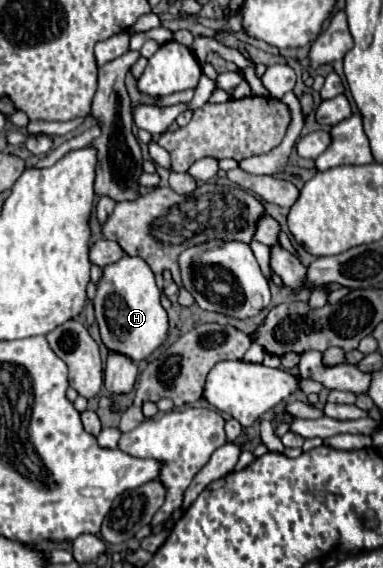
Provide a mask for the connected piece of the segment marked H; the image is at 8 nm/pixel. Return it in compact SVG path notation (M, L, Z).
M124 256L104 268L94 298L94 310L104 346L132 362L146 360L168 338L168 314L160 304L160 290L154 282L154 274L142 258Z

